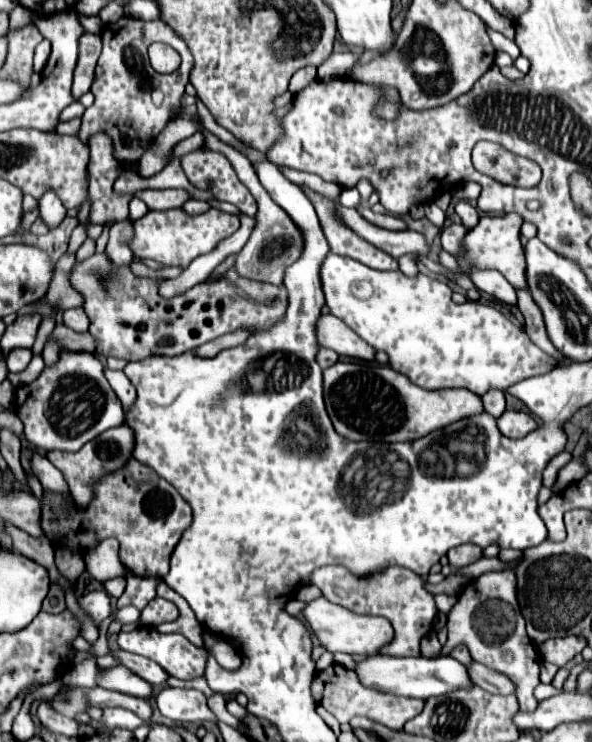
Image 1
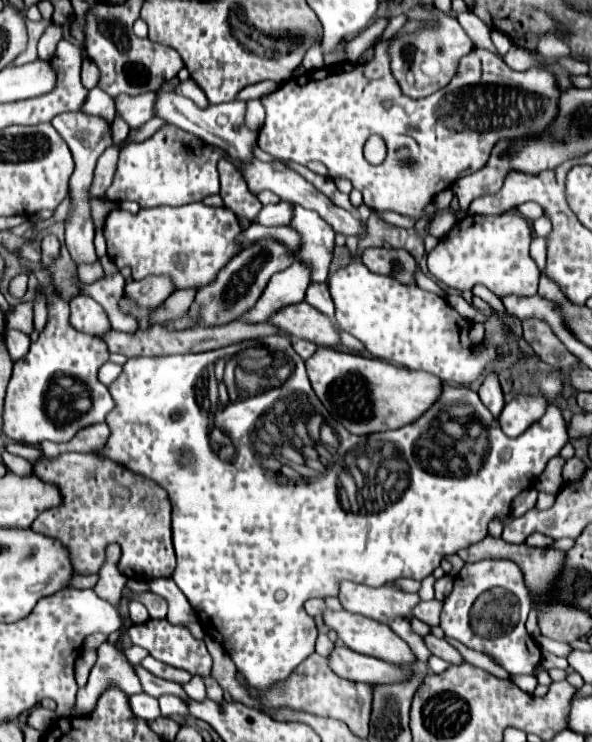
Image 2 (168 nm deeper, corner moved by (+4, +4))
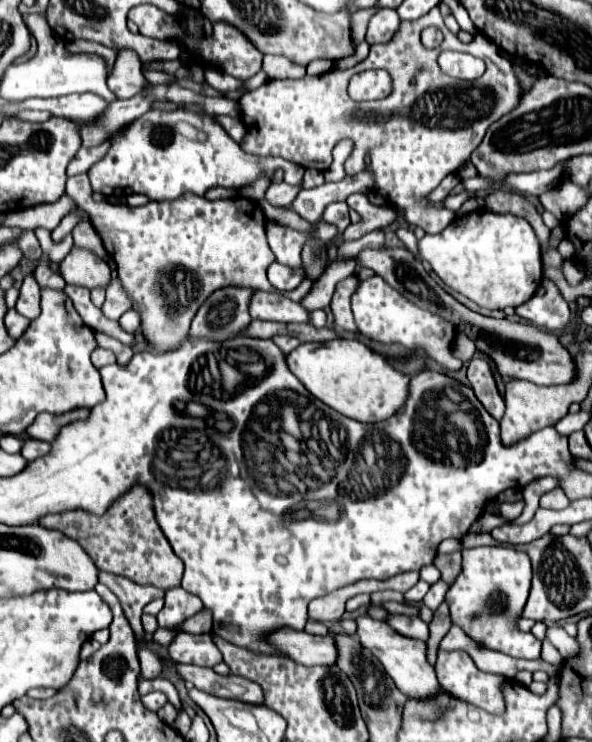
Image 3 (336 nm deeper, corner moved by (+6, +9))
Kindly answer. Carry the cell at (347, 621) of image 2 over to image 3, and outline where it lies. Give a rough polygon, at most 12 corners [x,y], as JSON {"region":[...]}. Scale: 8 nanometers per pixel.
{"region":[[359,616],[357,640],[409,698],[443,688],[421,640]]}

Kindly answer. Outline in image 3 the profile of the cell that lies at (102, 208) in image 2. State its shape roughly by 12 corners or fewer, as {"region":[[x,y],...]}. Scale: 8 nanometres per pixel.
{"region":[[63,194],[53,204],[31,206],[5,214],[3,226],[23,230],[47,228],[79,210]]}

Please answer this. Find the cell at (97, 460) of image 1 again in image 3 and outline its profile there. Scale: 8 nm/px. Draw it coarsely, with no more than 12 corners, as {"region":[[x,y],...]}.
{"region":[[73,410],[63,416],[39,414],[27,434],[53,442],[71,422],[87,420],[91,410]]}

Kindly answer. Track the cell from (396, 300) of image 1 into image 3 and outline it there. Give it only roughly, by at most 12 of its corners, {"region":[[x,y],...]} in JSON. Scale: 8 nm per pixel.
{"region":[[381,276],[357,280],[361,336],[421,350],[451,372],[455,326]]}

